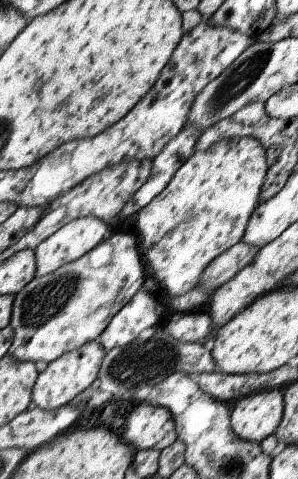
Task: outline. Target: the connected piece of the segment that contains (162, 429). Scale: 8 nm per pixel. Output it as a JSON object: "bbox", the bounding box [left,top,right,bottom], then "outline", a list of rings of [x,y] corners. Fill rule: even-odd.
{"bbox":[122,402,177,451],"outline":[[[137,402],[124,423],[122,439],[135,451],[163,448],[177,441],[172,413],[160,405]]]}

